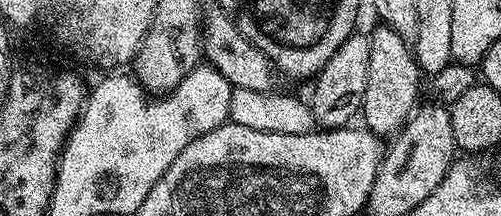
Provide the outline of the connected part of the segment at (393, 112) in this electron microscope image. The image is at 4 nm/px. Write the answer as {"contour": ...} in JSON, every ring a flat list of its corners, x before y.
{"contour":[[380,24,377,30,370,34,368,43,370,44,370,68,366,76,366,92,364,93,364,105,362,107,362,122,367,129,381,136,396,136,403,129,405,123,411,118,413,111,418,106,416,97,420,94,420,78,422,71,416,63,413,47,409,39,404,38,394,28]]}

